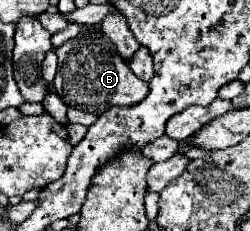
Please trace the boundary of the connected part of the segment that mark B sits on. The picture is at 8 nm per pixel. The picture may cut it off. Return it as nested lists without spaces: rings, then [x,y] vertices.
[[[84,30],[76,38],[64,42],[54,50],[58,56],[58,72],[54,78],[54,92],[72,108],[102,114],[110,106],[134,106],[148,94],[148,84],[142,82],[116,52],[116,46],[102,34],[102,30]]]

